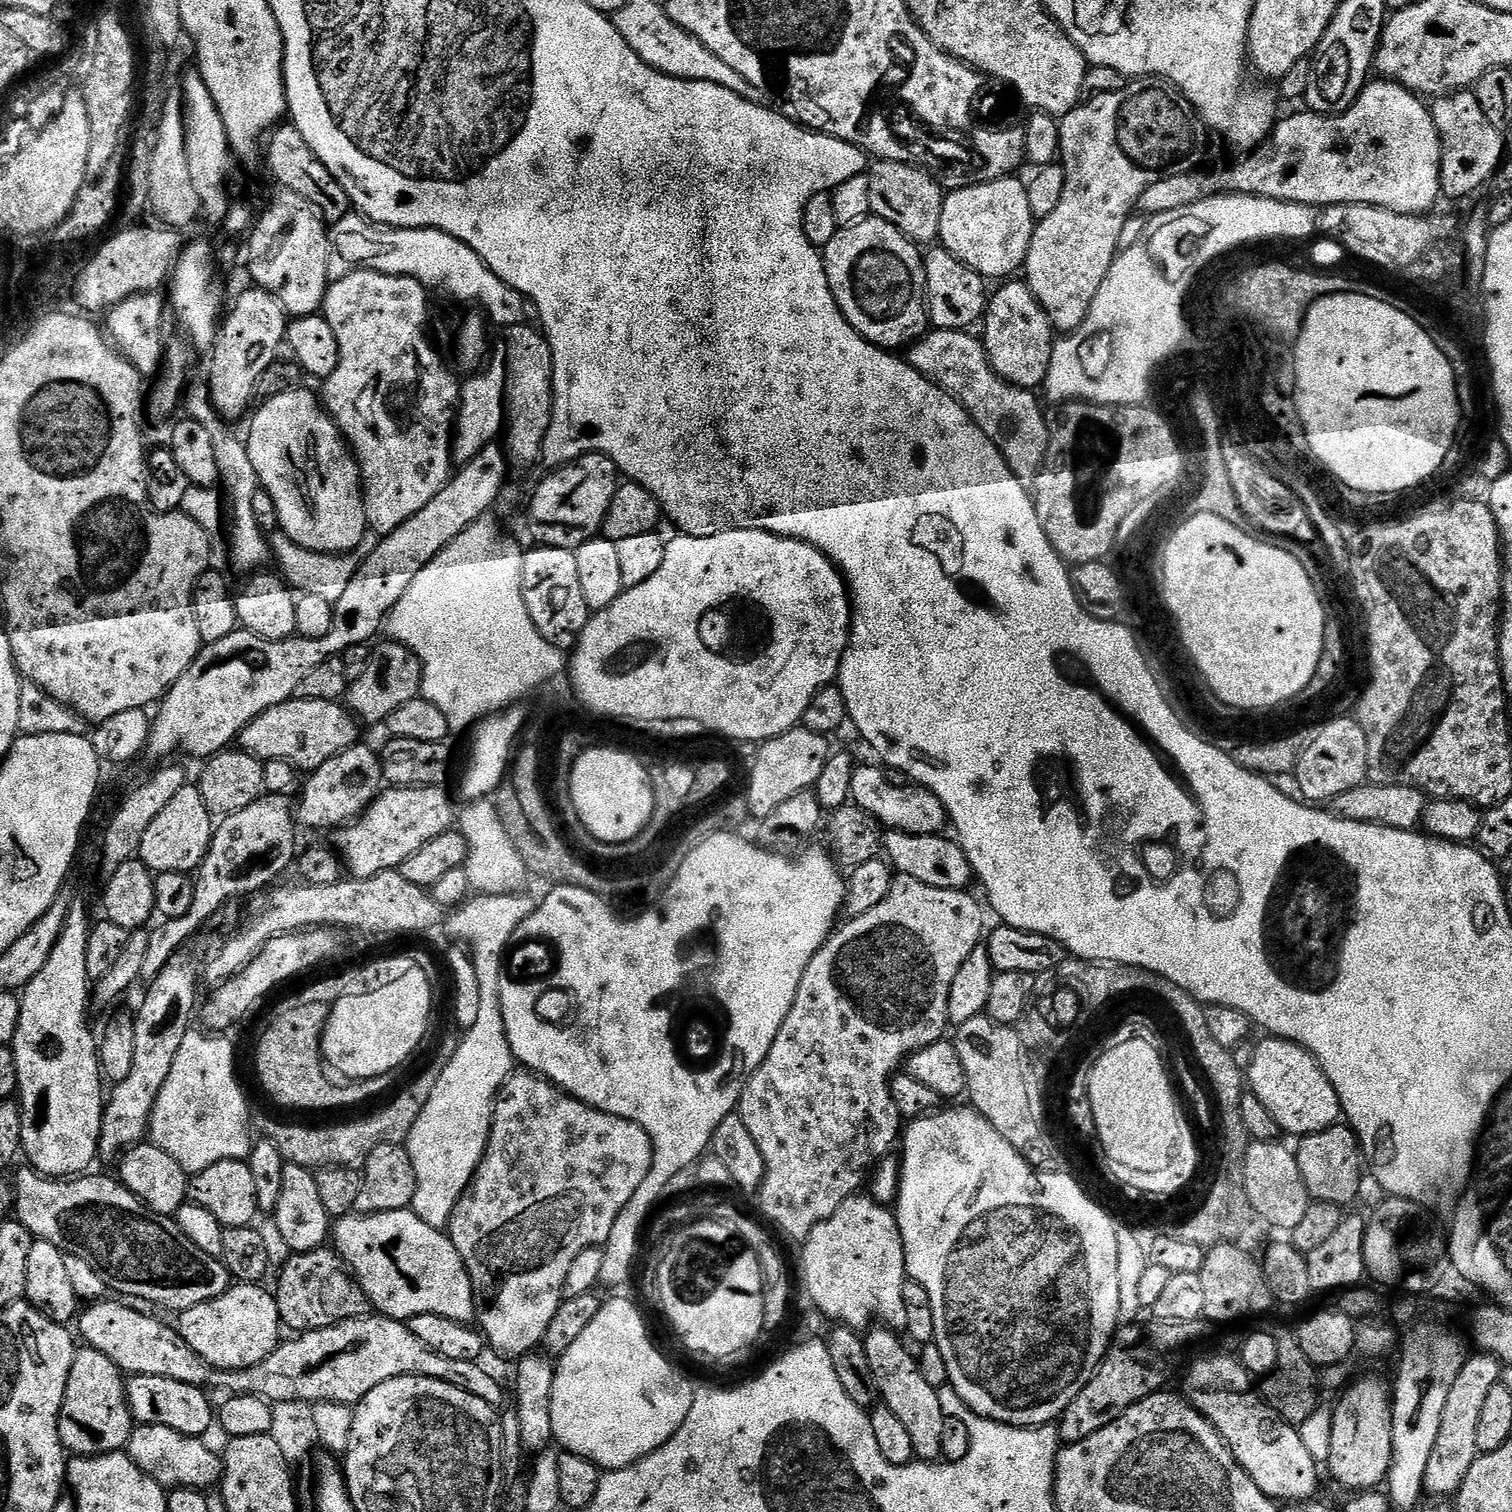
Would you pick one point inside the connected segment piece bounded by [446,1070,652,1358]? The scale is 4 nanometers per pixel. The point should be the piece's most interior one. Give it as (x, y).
(556, 1172)

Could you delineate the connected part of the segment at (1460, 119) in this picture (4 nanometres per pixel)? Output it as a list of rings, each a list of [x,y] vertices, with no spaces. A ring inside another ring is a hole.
[[[1475,91],[1445,92],[1431,101],[1432,121],[1440,135],[1440,190],[1447,196],[1466,196],[1476,191],[1491,175],[1494,176],[1505,159],[1501,129],[1490,126]]]

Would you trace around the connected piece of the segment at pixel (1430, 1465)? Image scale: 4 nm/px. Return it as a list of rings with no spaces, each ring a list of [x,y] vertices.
[[[1491,1354],[1476,1355],[1480,1356],[1470,1357],[1464,1365],[1461,1363],[1455,1369],[1455,1372],[1457,1371],[1456,1377],[1454,1377],[1454,1372],[1454,1375],[1451,1377],[1451,1380],[1453,1379],[1452,1385],[1450,1385],[1450,1380],[1446,1391],[1443,1393],[1437,1434],[1433,1438],[1429,1450],[1429,1458],[1425,1462],[1423,1473],[1423,1491],[1425,1493],[1455,1493],[1458,1485],[1462,1482],[1462,1478],[1466,1478],[1466,1470],[1470,1470],[1470,1466],[1475,1462],[1478,1455],[1476,1419],[1482,1410],[1484,1395],[1488,1392],[1489,1388],[1493,1388],[1495,1384],[1501,1383],[1502,1364],[1501,1361]]]

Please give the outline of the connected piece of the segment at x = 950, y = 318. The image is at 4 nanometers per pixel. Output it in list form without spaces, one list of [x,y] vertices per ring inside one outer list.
[[[943,246],[927,249],[924,261],[924,295],[926,297],[926,316],[932,328],[971,329],[972,323],[979,321],[986,307],[985,277],[966,266]]]

